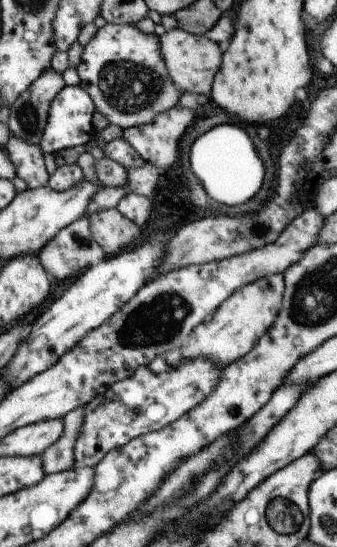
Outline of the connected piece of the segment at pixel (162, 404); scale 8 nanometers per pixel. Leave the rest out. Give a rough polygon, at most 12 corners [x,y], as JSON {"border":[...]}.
{"border":[[140,366],[82,407],[74,464],[200,405],[224,367]]}

